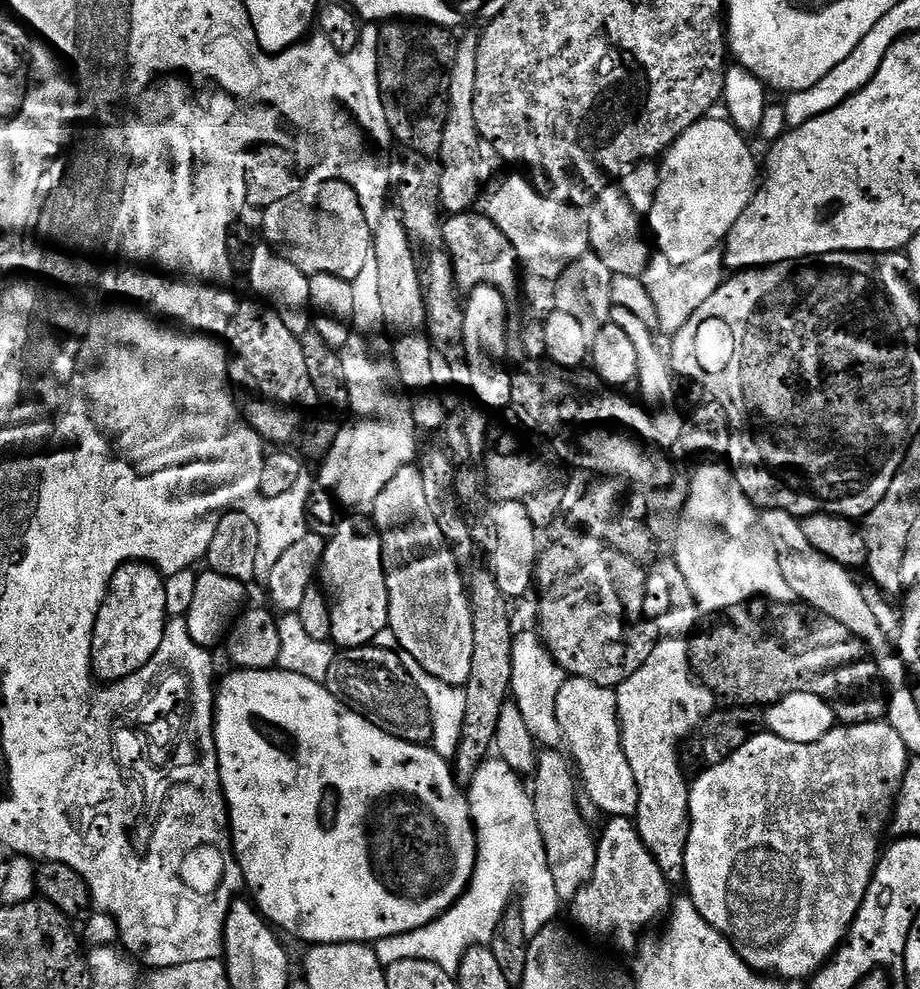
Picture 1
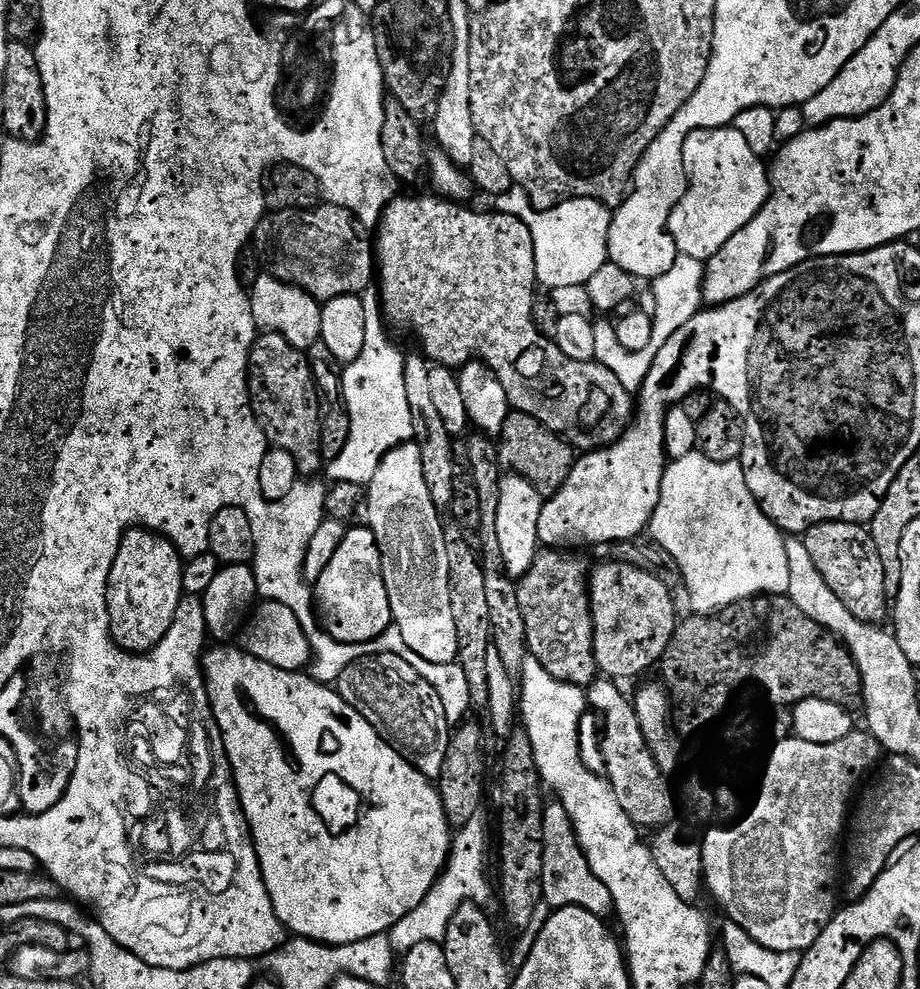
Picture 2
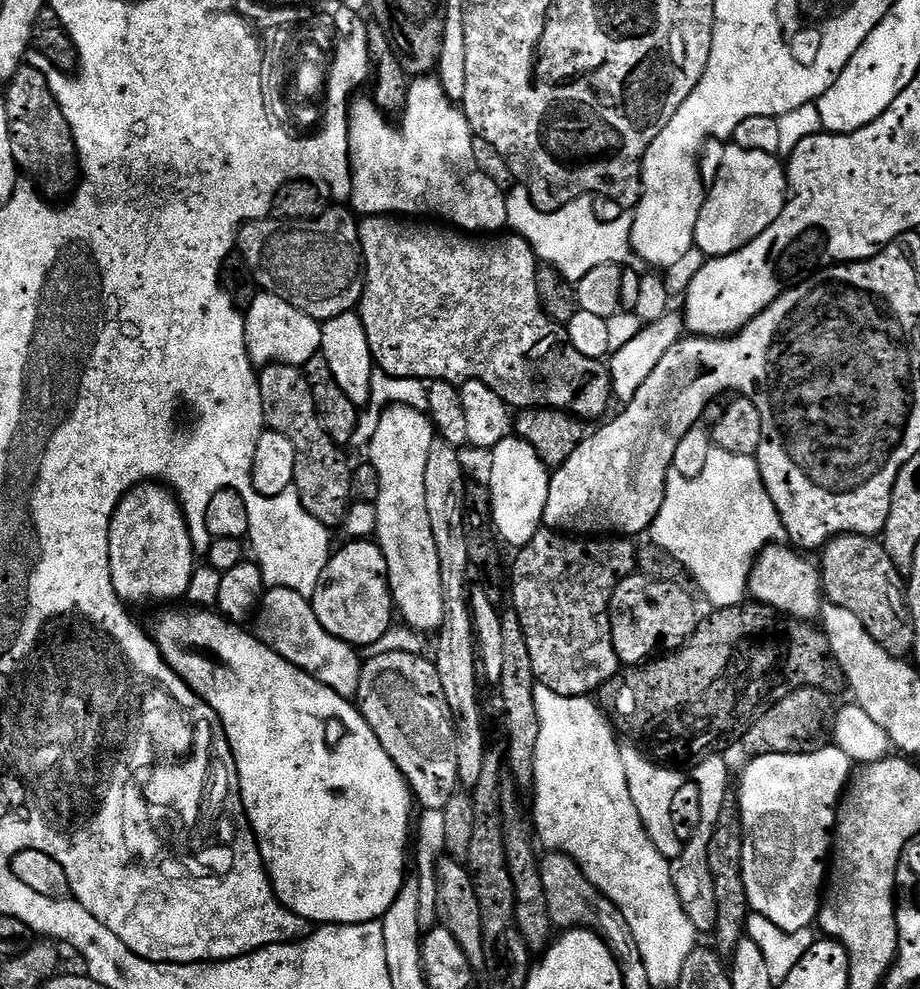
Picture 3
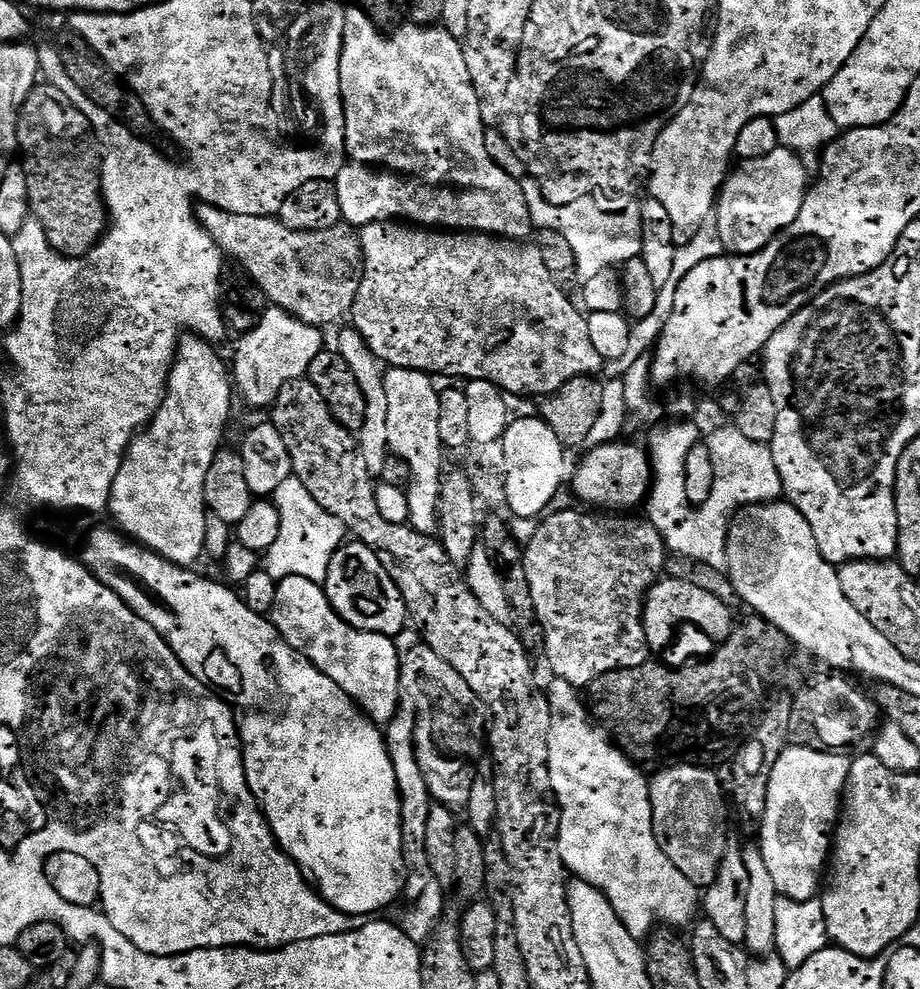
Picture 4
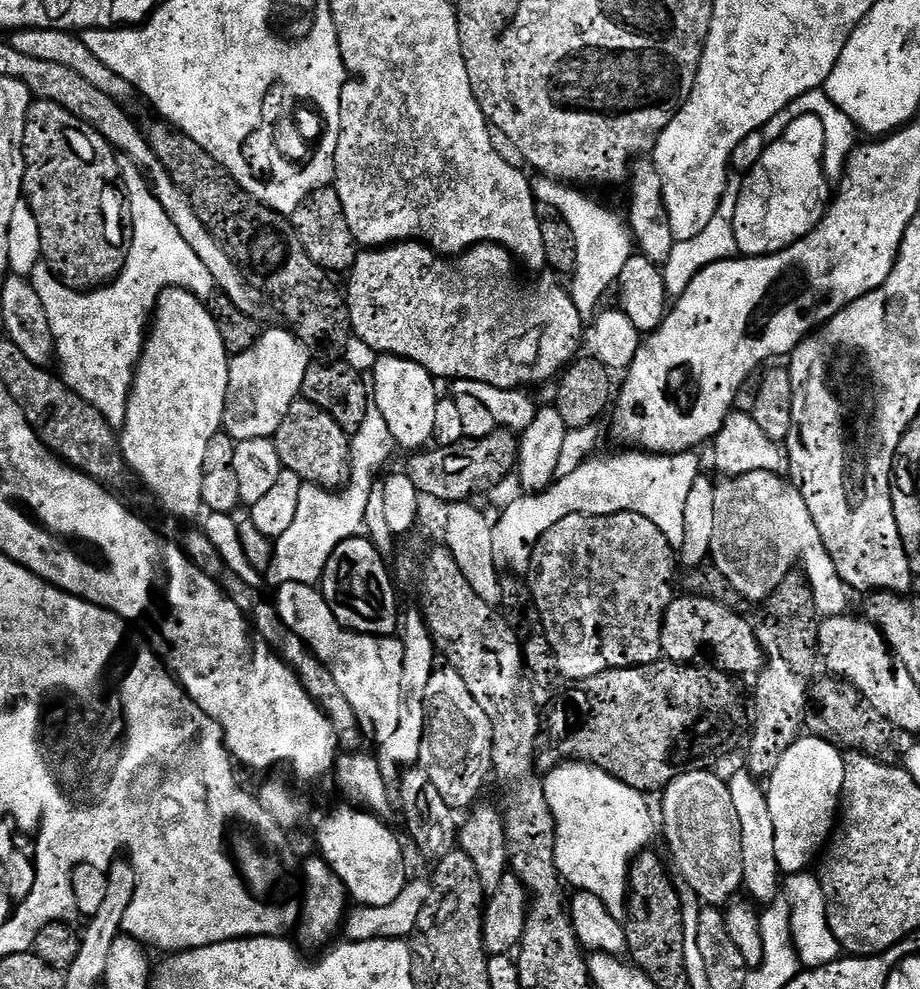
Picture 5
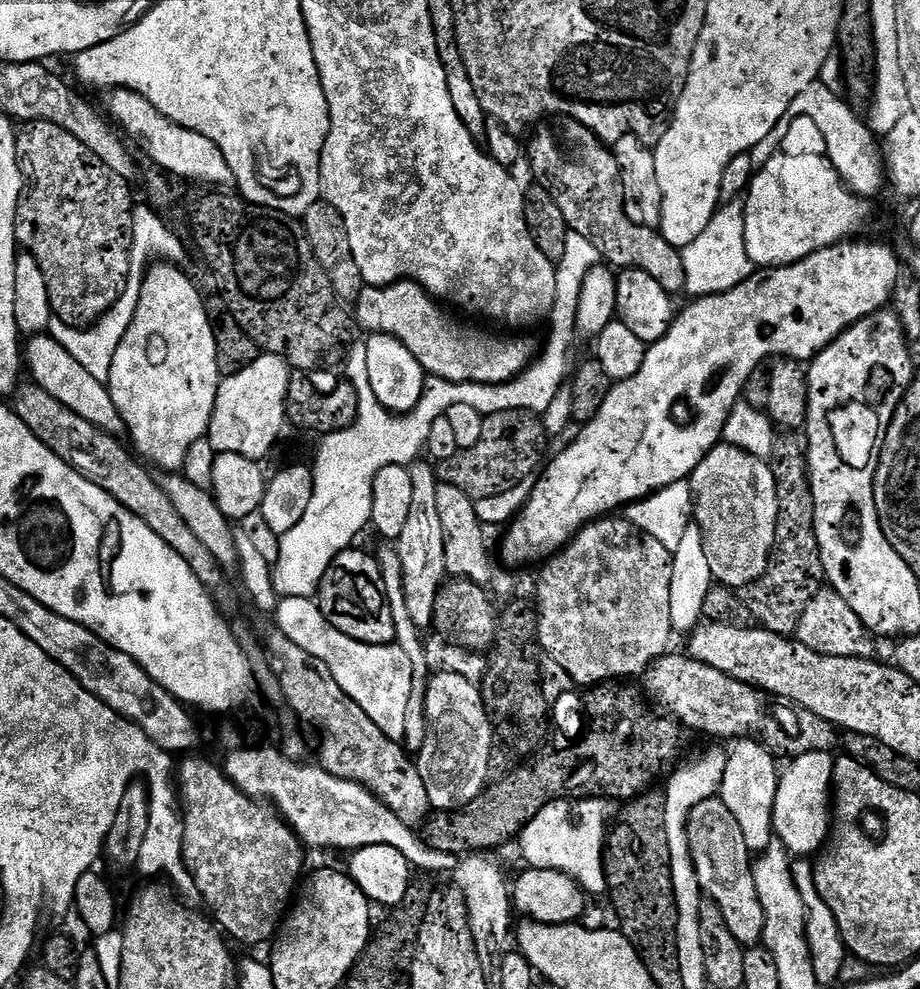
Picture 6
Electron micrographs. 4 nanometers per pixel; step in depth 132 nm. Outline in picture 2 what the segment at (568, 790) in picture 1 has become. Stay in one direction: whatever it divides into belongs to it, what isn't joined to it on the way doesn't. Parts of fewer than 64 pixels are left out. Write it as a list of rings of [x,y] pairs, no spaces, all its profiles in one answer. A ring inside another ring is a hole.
[[[548,802],[544,806],[543,829],[543,845],[545,850],[542,857],[542,890],[544,891],[543,903],[549,909],[569,908],[570,906],[578,906],[582,910],[590,910],[590,914],[601,918],[608,918],[613,915],[614,909],[612,899],[610,898],[610,890],[606,890],[606,886],[602,886],[602,882],[594,874],[594,870],[590,870],[590,862],[586,862],[586,854],[582,850],[582,846],[578,842],[578,834],[574,830],[574,822],[570,822],[570,814],[566,814],[566,810],[558,802]]]

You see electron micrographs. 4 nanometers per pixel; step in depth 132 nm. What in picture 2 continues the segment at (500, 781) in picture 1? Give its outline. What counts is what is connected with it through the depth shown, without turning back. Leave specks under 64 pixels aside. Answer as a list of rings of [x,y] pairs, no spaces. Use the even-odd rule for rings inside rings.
[[[483,815],[470,818],[464,828],[455,833],[452,851],[444,865],[443,873],[436,885],[426,894],[426,898],[406,918],[402,918],[390,933],[392,947],[397,953],[409,952],[422,942],[443,941],[450,918],[458,910],[458,906],[469,902],[484,902],[488,896],[488,888],[484,885],[484,863],[488,860],[488,824]]]

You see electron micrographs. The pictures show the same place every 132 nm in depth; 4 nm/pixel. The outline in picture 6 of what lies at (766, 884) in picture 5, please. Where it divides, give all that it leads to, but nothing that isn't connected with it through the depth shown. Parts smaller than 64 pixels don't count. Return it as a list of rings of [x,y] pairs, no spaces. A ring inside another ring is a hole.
[[[740,739],[744,740],[738,741],[733,748],[727,749],[726,774],[720,783],[718,795],[726,802],[726,806],[730,806],[734,818],[738,818],[738,826],[742,826],[742,834],[746,837],[748,851],[760,854],[774,840],[772,811],[776,801],[776,791],[780,785],[780,777],[773,753],[769,752],[759,739]]]

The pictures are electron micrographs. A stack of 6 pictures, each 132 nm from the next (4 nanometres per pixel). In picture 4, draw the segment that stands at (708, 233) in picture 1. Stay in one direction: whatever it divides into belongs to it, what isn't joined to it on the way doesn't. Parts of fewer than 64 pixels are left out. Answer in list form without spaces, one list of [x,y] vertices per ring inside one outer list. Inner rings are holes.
[[[781,147],[766,154],[766,158],[745,160],[736,167],[731,169],[716,197],[714,231],[725,253],[749,256],[761,252],[779,232],[785,232],[794,218],[798,218],[798,210],[802,210],[804,196],[810,187],[810,174],[789,148]]]

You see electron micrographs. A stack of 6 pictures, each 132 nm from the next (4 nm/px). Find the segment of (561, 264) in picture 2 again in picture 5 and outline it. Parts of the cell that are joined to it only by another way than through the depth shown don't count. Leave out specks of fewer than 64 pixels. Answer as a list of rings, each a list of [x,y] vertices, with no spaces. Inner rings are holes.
[[[539,174],[531,177],[532,192],[541,205],[555,208],[570,226],[576,243],[576,270],[571,277],[568,289],[574,306],[578,307],[579,316],[585,322],[591,321],[597,309],[601,307],[600,298],[608,287],[615,285],[622,274],[622,266],[634,254],[634,241],[630,229],[623,219],[620,220],[608,208],[603,208],[596,200],[583,196],[575,187],[567,183],[552,180]]]

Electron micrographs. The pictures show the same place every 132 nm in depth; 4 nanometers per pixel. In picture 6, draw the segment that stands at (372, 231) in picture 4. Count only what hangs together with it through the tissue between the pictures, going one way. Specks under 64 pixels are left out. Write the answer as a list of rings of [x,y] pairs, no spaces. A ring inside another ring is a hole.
[[[400,278],[395,283],[378,283],[375,286],[365,286],[360,297],[354,302],[356,316],[360,324],[373,332],[389,332],[399,337],[401,341],[418,358],[425,373],[433,374],[450,381],[464,383],[466,381],[482,382],[484,384],[500,384],[519,375],[533,361],[538,352],[538,344],[528,336],[495,336],[484,328],[475,328],[472,324],[463,324],[455,320],[449,309],[440,300],[412,278]]]

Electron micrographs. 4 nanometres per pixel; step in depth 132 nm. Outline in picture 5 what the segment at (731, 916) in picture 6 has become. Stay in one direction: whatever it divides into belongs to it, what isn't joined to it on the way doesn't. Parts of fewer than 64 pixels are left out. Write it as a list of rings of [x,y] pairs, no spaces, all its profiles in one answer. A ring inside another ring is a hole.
[[[701,770],[676,776],[662,793],[664,805],[660,812],[664,815],[662,836],[668,839],[668,848],[680,867],[686,883],[692,892],[708,906],[724,906],[733,899],[736,891],[744,888],[744,870],[742,868],[742,830],[738,826],[738,810],[734,810],[734,798],[730,798],[725,777],[715,776],[715,771]]]

